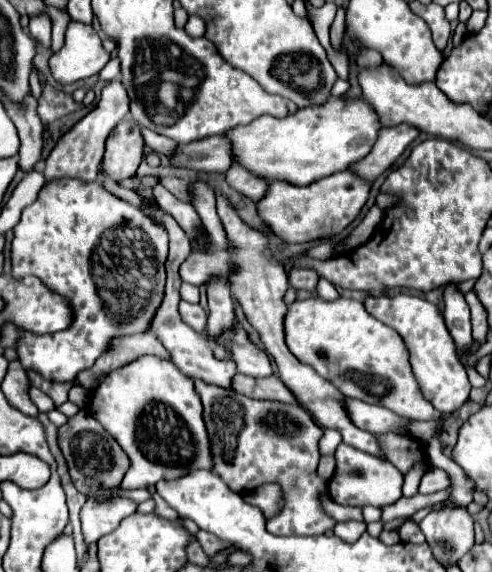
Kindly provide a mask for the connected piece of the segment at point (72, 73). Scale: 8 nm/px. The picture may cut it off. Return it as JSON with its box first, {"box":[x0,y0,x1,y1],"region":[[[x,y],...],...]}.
{"box":[49,21,109,83],"region":[[[71,21],[65,33],[65,45],[49,59],[51,73],[59,83],[73,83],[99,73],[109,61],[95,29],[81,21]]]}

